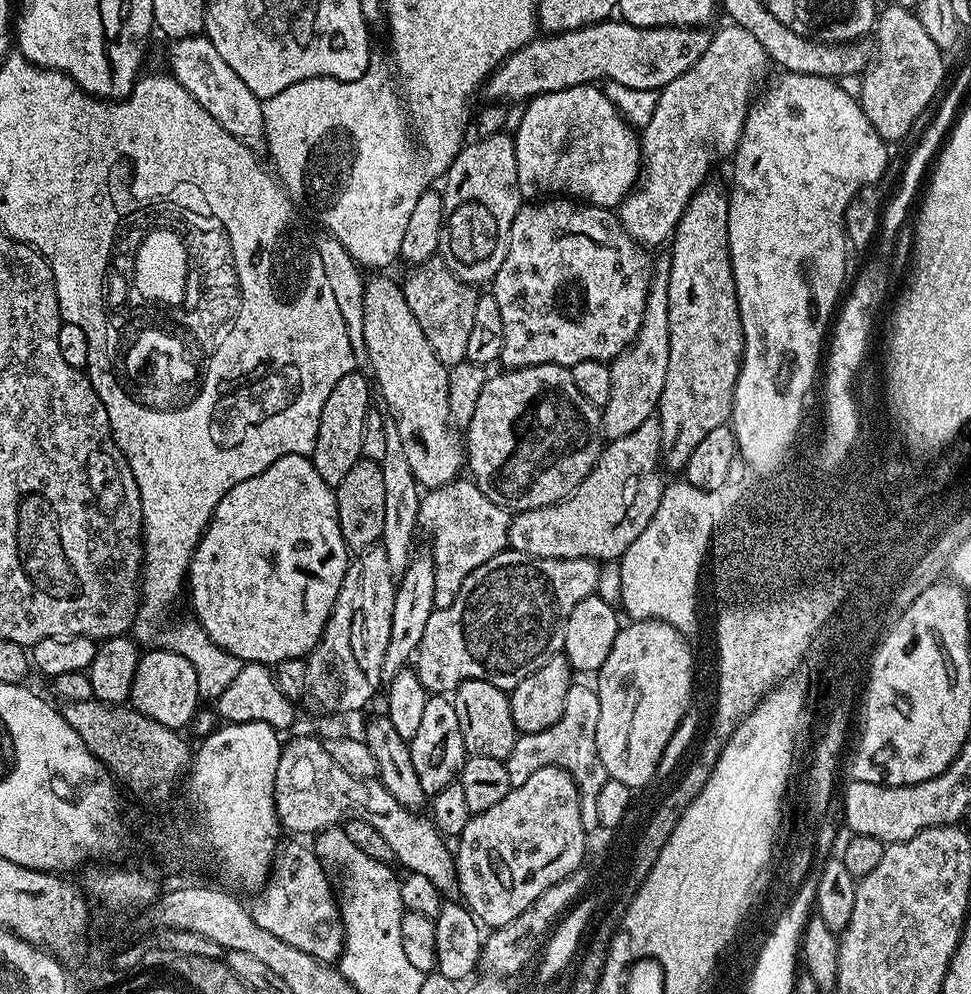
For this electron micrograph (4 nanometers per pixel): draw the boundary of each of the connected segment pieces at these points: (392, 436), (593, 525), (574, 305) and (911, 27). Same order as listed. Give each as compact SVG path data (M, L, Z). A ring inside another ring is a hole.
M387 425L386 438L386 456L379 462L382 479L385 480L385 521L380 535L380 544L386 550L386 558L390 562L393 577L400 578L408 569L408 564L414 555L412 543L416 540L416 532L418 533L417 516L422 492L410 470L410 462L407 461L406 450L403 449L402 440L398 438L395 425Z
M653 418L642 422L642 426L638 426L638 430L634 430L630 434L626 434L617 440L608 440L604 448L600 451L598 462L594 466L594 470L590 470L590 474L586 474L586 478L579 484L575 490L569 494L564 500L559 500L557 504L550 506L542 506L541 508L531 508L525 512L517 512L512 516L510 522L510 530L508 531L508 548L514 552L521 552L527 556L534 558L546 558L547 560L594 560L597 562L605 562L610 560L619 561L625 550L646 526L649 525L650 520L654 517L655 511L658 510L659 500L663 496L666 485L665 478L660 477L662 473L662 453L660 447L662 446L662 430L660 429L659 419Z
M548 198L543 202L528 202L518 210L514 218L514 226L510 226L510 242L506 250L506 258L502 258L502 270L492 279L490 295L498 302L498 311L502 314L502 354L499 363L505 369L525 368L535 364L562 364L571 366L587 360L611 362L632 345L638 330L644 321L648 288L652 285L654 267L648 257L649 249L636 240L625 230L620 217L615 211L598 208L591 204L577 202L571 198Z
M895 2L879 9L875 36L874 59L863 73L858 99L870 126L883 140L893 142L902 139L915 126L916 119L933 107L936 91L944 80L945 53L926 34L919 15Z

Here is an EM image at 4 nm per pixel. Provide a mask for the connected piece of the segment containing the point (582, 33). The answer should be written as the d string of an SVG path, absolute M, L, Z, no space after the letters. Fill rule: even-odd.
M612 18L576 31L546 34L507 56L484 81L482 96L484 92L488 102L527 102L533 96L603 80L628 89L658 92L706 52L713 33L708 26L642 28Z

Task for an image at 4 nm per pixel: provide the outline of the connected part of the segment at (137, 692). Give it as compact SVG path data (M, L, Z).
M153 647L151 651L145 651L136 664L132 679L131 707L146 714L146 718L154 718L154 722L162 722L162 726L167 728L187 729L202 704L198 674L194 674L194 666L190 666L190 662L182 658L182 654L157 647Z

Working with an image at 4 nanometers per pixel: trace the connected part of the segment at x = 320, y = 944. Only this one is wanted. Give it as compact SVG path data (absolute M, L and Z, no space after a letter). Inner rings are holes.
M288 844L276 853L272 861L272 870L268 874L268 883L251 897L250 911L254 922L262 926L262 930L270 930L277 938L282 938L289 946L302 950L302 954L310 954L325 962L336 962L344 950L344 922L340 914L340 904L332 897L332 888L328 885L328 876L324 873L325 865L316 856L315 851L304 844Z

